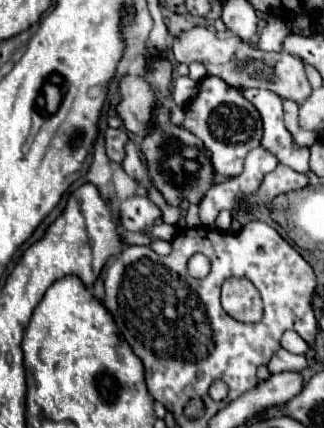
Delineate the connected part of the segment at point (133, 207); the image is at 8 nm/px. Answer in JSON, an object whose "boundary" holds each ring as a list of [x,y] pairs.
{"boundary":[[[130,197],[120,203],[118,211],[128,231],[146,231],[146,235],[150,235],[151,238],[169,242],[177,235],[174,226],[155,225],[162,213],[148,197]]]}

